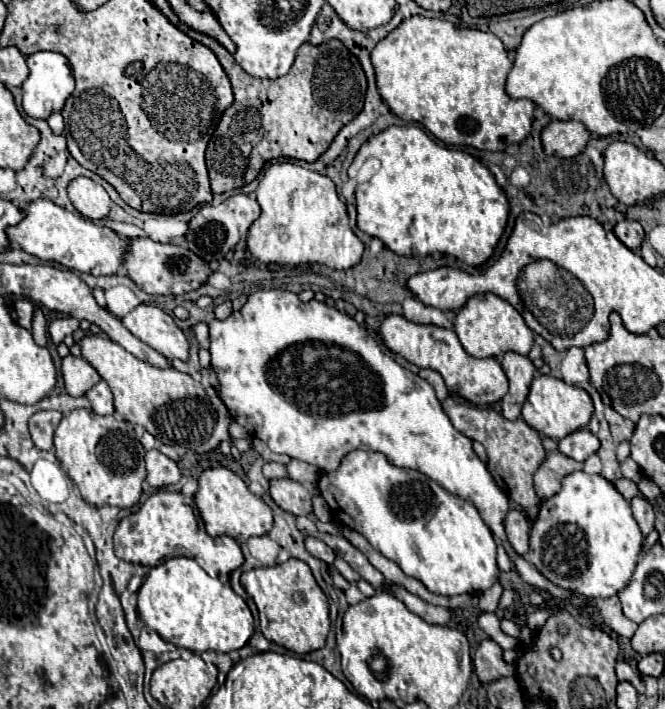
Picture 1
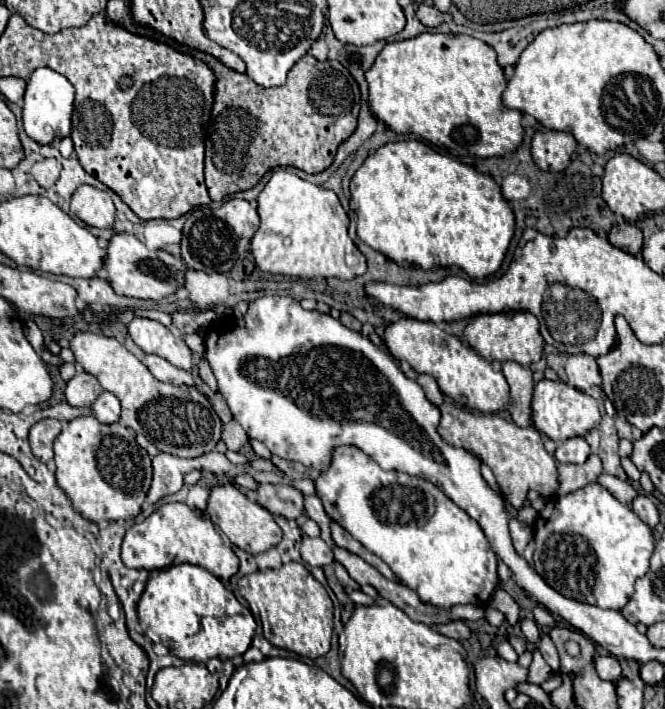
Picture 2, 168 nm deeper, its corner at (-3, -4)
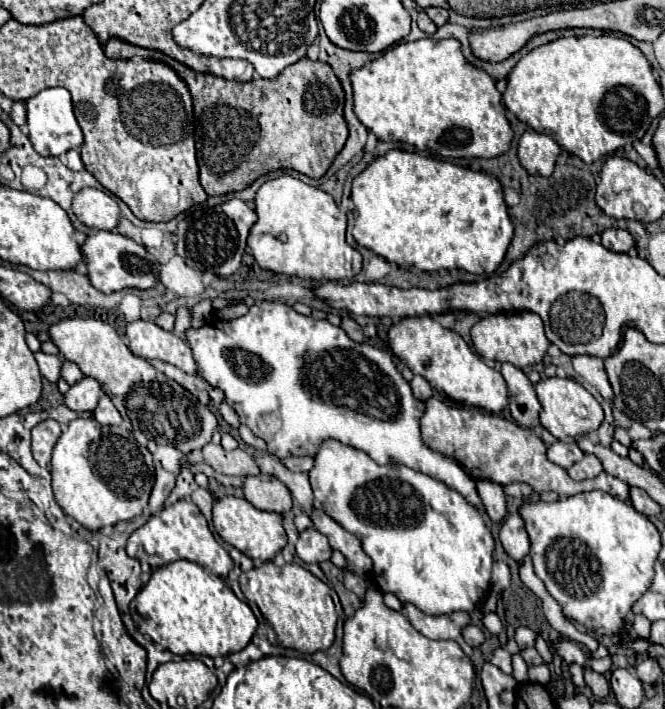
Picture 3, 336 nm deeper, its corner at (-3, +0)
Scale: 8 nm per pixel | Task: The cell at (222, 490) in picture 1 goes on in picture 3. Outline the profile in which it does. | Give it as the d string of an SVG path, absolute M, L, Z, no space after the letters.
M224 496L214 502L212 508L212 522L214 530L220 534L220 538L240 552L244 552L252 560L272 560L276 552L280 552L286 544L286 532L282 528L282 520L276 512L262 512L256 510L246 498L238 496Z

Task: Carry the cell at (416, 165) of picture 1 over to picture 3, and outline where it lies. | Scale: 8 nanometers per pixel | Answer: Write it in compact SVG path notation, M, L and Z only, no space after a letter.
M400 148L374 158L364 168L364 172L354 178L352 200L356 206L356 222L352 232L356 242L370 248L384 260L398 264L400 268L412 266L424 272L462 268L470 274L492 274L500 266L514 234L514 224L508 216L508 206L502 194L502 184L494 176Z

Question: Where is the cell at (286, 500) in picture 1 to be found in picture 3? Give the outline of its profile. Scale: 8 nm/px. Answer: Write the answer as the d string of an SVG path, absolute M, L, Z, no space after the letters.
M246 476L244 498L258 510L270 510L278 514L286 514L292 510L290 490L274 476Z

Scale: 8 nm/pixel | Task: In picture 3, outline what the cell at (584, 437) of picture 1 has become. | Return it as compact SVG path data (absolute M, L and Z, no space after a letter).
M556 440L548 452L546 452L548 460L562 466L562 468L570 468L576 460L580 460L584 454L578 450L576 444L570 444L570 442L562 442L562 440Z

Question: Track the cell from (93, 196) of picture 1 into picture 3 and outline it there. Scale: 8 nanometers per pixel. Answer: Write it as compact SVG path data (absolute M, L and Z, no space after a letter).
M82 188L72 200L72 212L82 224L98 230L114 230L120 218L116 198L98 188Z

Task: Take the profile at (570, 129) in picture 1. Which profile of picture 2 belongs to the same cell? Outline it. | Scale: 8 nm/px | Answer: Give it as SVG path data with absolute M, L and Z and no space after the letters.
M538 130L532 138L532 158L540 170L562 172L570 164L576 146L574 136L568 132Z

